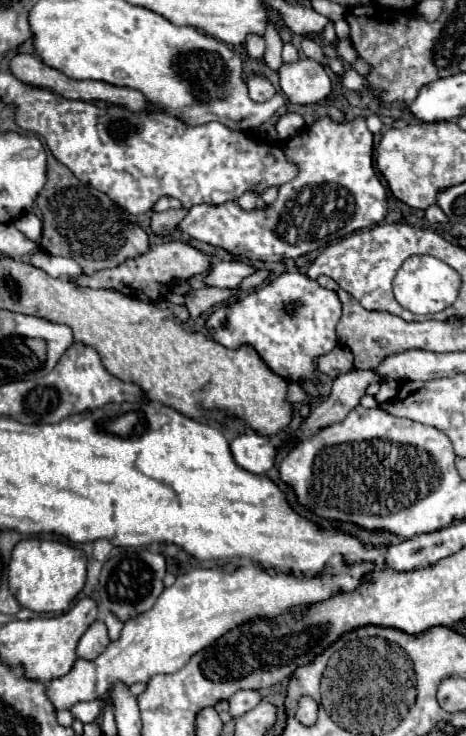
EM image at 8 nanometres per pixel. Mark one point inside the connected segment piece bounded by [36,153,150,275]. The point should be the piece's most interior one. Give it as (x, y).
(78, 222)

